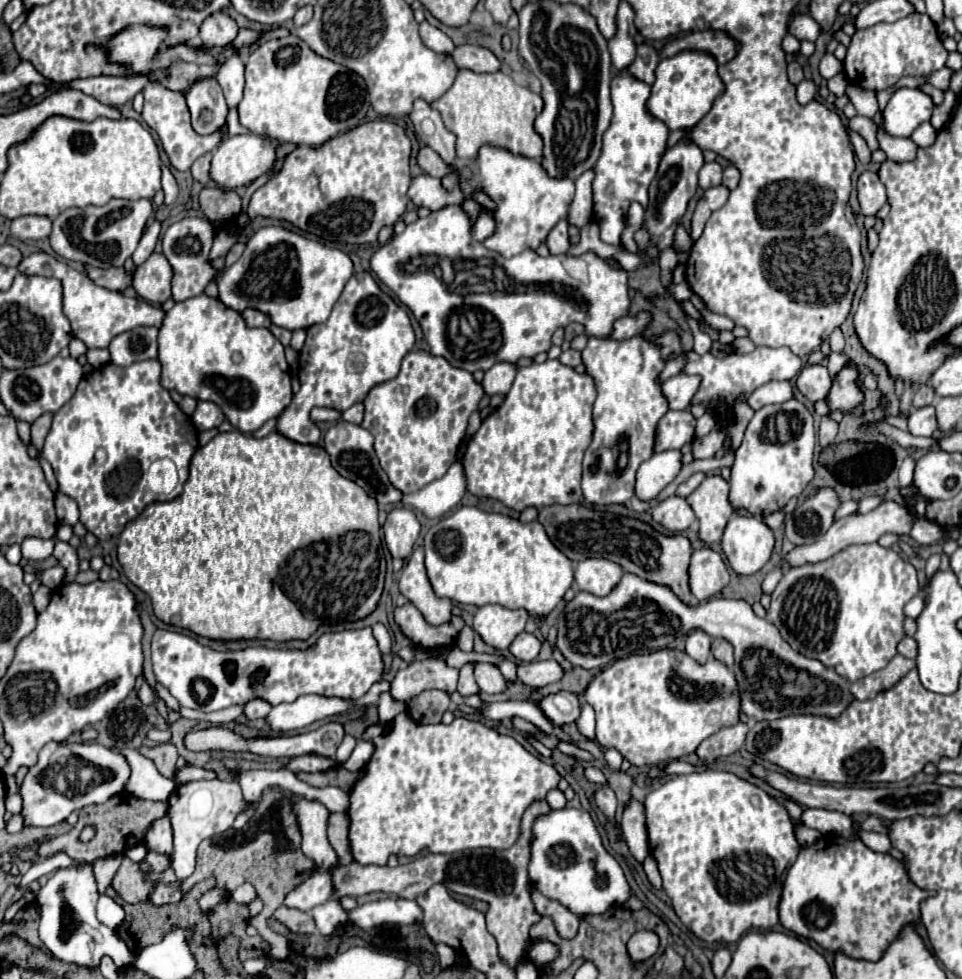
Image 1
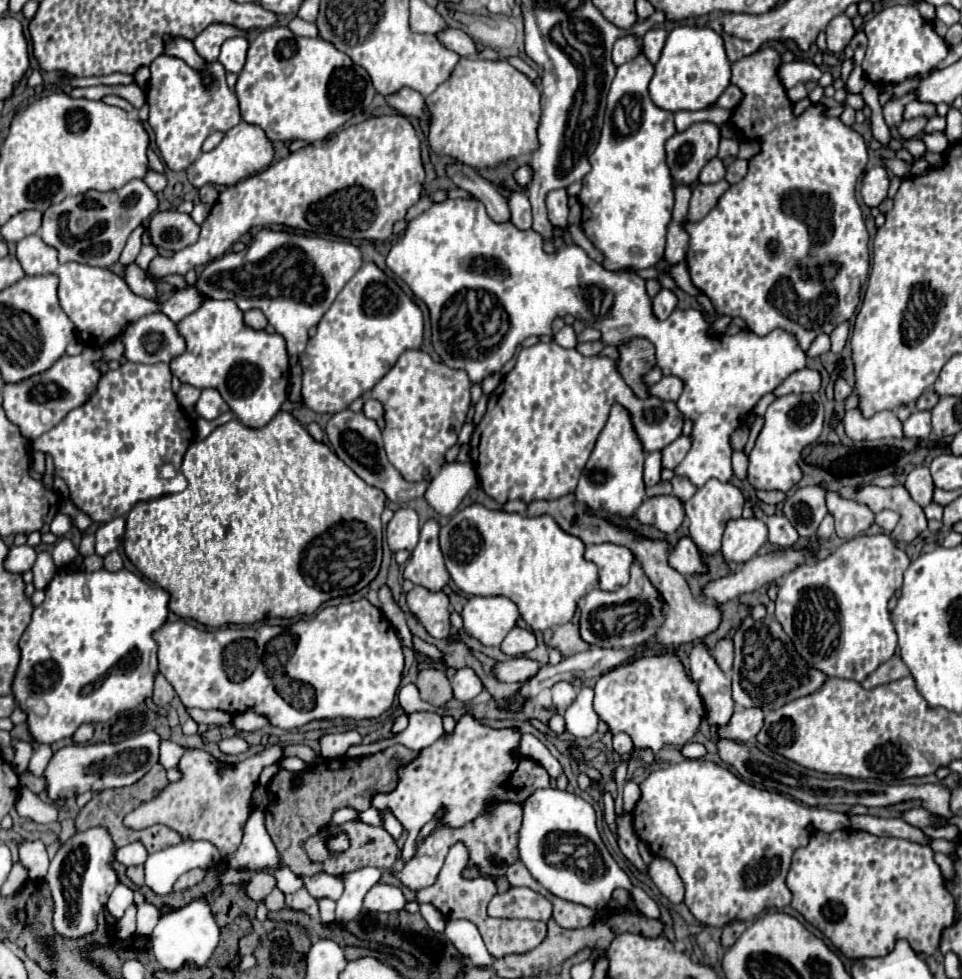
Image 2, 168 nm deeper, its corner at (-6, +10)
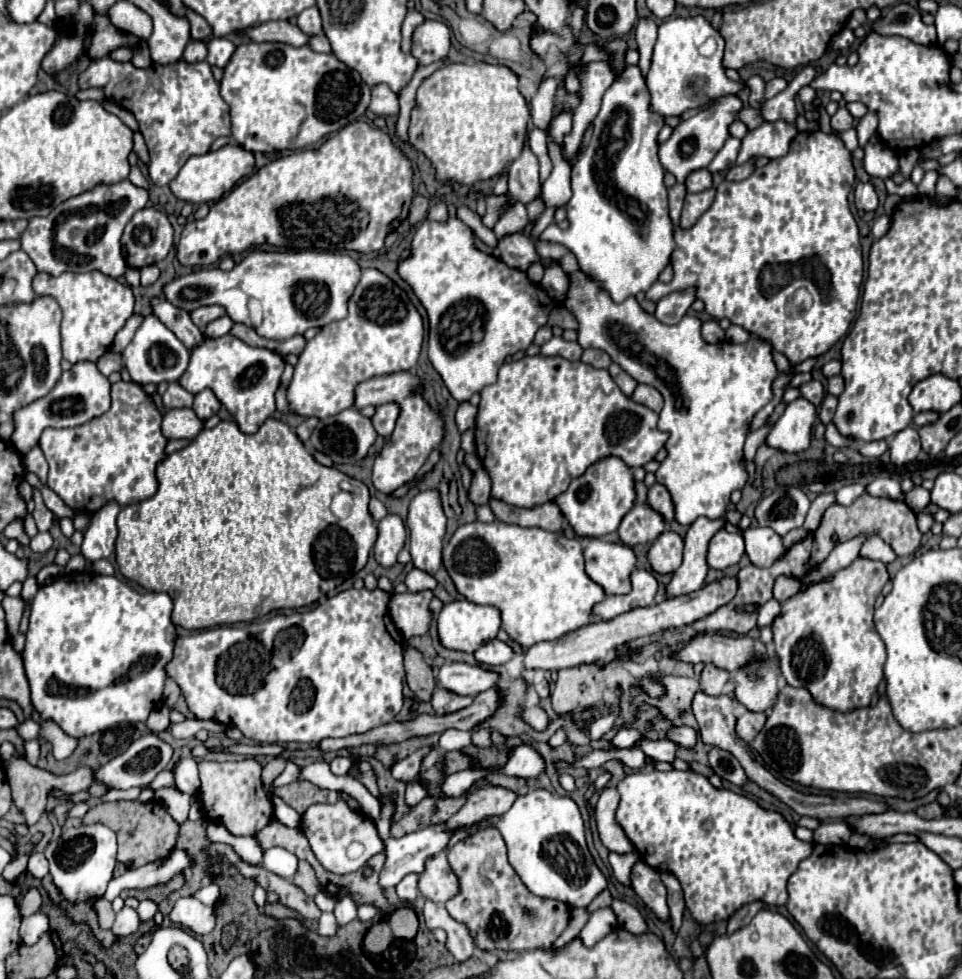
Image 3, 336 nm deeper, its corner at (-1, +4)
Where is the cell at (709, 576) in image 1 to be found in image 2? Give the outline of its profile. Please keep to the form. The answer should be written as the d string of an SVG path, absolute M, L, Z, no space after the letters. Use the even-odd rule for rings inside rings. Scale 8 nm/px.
M681 537L677 541L677 545L671 549L669 553L669 565L679 571L681 575L687 575L687 573L703 573L707 571L701 557L699 557L699 551L695 547L695 543L689 539L689 537Z

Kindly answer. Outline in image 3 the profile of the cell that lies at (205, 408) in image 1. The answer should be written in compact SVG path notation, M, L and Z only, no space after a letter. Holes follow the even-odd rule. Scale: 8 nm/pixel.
M204 389L204 391L200 391L200 393L196 395L192 409L194 409L194 413L196 413L200 419L208 419L208 417L212 417L212 415L218 413L220 401L214 397L214 393L212 393L210 389Z

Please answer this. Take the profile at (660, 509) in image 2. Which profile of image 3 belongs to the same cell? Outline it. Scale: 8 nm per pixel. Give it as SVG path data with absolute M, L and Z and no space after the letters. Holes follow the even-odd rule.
M640 503L626 513L626 517L622 519L618 527L618 535L622 543L632 547L638 543L656 541L664 529L666 529L664 517L656 509L652 509L648 503Z

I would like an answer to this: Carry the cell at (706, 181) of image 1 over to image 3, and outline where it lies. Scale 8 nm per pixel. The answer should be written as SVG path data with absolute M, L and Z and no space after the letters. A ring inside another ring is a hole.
M698 169L694 173L690 173L690 177L686 179L686 189L688 193L700 193L704 189L712 187L712 175L708 169Z

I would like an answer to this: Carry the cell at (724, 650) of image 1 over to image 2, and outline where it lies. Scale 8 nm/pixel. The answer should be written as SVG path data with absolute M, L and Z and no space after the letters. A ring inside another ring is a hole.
M721 639L715 649L711 651L713 659L719 663L723 673L729 673L733 667L733 643L729 639Z

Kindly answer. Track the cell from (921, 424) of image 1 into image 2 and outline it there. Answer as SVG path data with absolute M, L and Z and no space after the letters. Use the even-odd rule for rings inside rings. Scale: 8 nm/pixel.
M913 411L909 419L903 423L903 437L905 439L927 439L931 433L931 413L929 411Z

